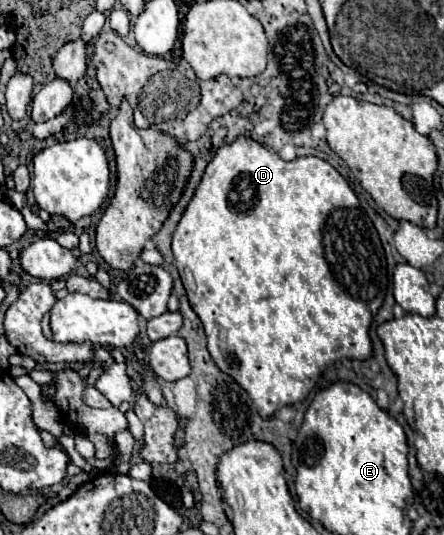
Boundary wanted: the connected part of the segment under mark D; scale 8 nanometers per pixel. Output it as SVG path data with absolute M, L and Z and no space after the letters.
M244 135L230 143L228 147L220 147L206 167L200 187L196 189L188 209L184 211L174 237L172 237L172 251L176 257L176 267L180 271L182 283L188 293L188 301L192 309L198 313L206 337L208 337L208 351L214 363L230 375L252 399L258 413L270 419L280 407L292 405L296 401L304 401L312 387L318 383L320 373L340 361L340 359L368 359L372 357L372 341L368 329L372 325L374 315L384 303L386 289L388 289L388 271L386 271L386 257L380 243L380 237L366 215L362 211L356 193L350 189L346 179L326 161L318 157L298 157L296 161L284 161L276 151L258 145L256 141L246 139Z

